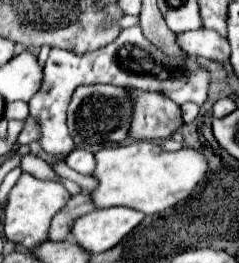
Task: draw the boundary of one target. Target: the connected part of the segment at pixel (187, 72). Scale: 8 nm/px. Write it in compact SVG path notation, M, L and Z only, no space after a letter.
M131 26L121 30L119 38L97 51L86 54L75 54L71 50L52 48L43 68L41 90L29 102L29 114L35 116L41 124L39 144L43 150L55 158L65 158L69 150L73 150L73 140L67 132L67 106L77 86L83 84L115 84L125 88L161 92L179 106L185 102L195 102L199 106L205 104L209 94L209 72L199 64L195 56L173 58L155 48L143 34L139 26Z

